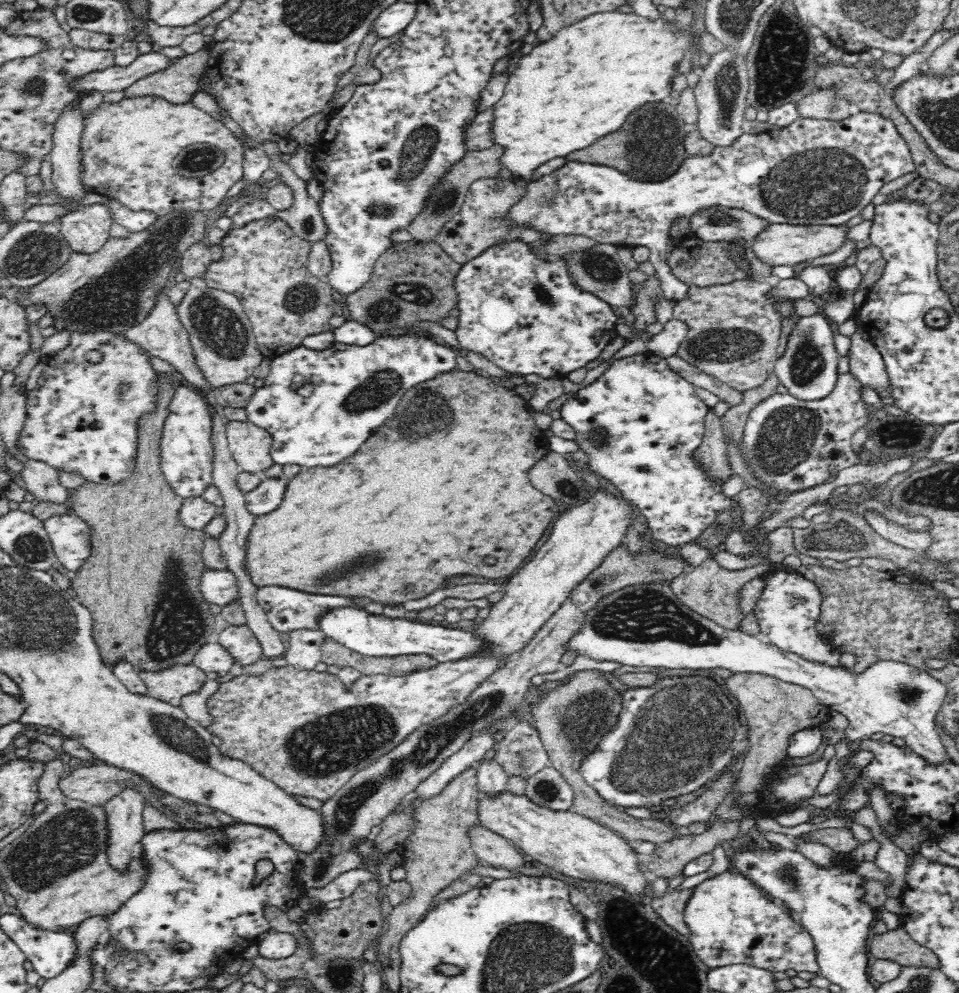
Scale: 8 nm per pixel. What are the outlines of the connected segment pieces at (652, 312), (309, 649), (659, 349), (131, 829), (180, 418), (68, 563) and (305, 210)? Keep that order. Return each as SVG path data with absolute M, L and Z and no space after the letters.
M658 274L650 275L648 280L635 288L635 304L631 312L635 316L634 327L644 329L646 325L656 322L656 306L662 300L662 281Z
M294 630L289 633L287 650L283 657L294 668L312 670L323 660L320 648L325 638L322 630Z
M673 318L663 324L661 332L653 335L648 342L648 352L666 359L677 353L682 342L687 338L686 334L688 334L688 323L682 319Z
M128 785L103 804L112 830L112 862L116 866L124 866L132 846L140 844L146 836L142 819L144 803L144 795Z
M180 386L176 388L168 409L169 416L164 422L162 438L160 438L161 470L176 496L182 499L202 497L208 488L214 486L214 446L212 446L211 441L212 416L208 413L208 404L198 391Z
M56 515L44 521L55 555L66 570L77 572L92 556L92 529L82 518Z
M264 143L260 148L272 156L270 168L274 170L275 175L280 176L280 182L288 183L294 191L294 204L288 210L278 211L275 216L288 224L296 235L308 242L323 240L325 224L321 220L321 210L318 208L318 202L308 195L306 182L302 182L302 179L296 176L288 163L281 161L276 143Z

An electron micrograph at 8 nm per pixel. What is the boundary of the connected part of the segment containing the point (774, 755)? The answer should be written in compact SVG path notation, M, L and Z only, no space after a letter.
M734 673L726 678L728 692L742 707L749 730L747 732L747 752L740 765L738 787L753 793L760 791L766 782L767 772L787 758L787 748L792 734L796 731L818 727L825 718L828 708L822 705L812 690L800 683L786 682L772 675L762 673Z

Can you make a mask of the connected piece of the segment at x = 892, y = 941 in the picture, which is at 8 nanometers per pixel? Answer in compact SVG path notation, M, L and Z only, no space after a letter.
M902 927L876 934L871 940L872 957L898 962L903 968L927 967L940 970L939 957L932 949L916 942Z

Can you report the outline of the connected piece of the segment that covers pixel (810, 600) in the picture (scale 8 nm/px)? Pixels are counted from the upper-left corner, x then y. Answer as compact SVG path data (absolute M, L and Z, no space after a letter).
M784 568L767 572L764 579L766 579L766 588L762 590L760 600L756 602L752 612L770 642L786 652L794 652L804 657L804 660L813 664L848 670L848 666L840 660L842 652L832 644L824 644L816 630L816 622L819 621L824 601L821 584L816 583L814 579L807 579L797 570L790 571Z

